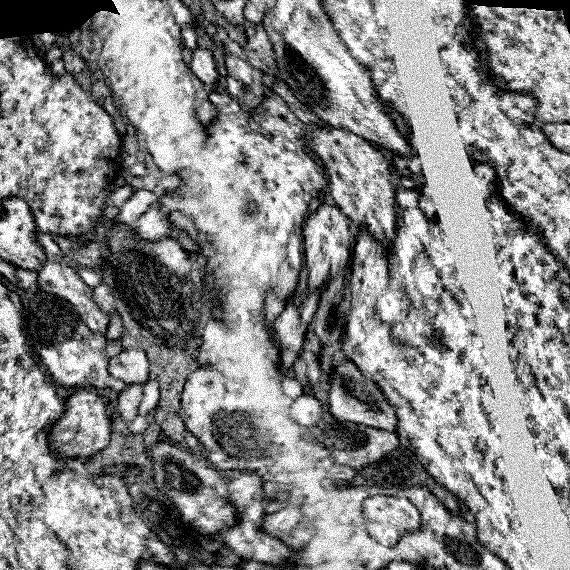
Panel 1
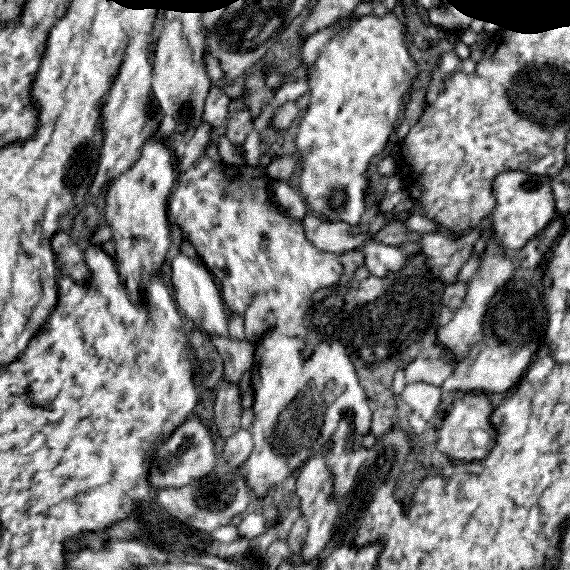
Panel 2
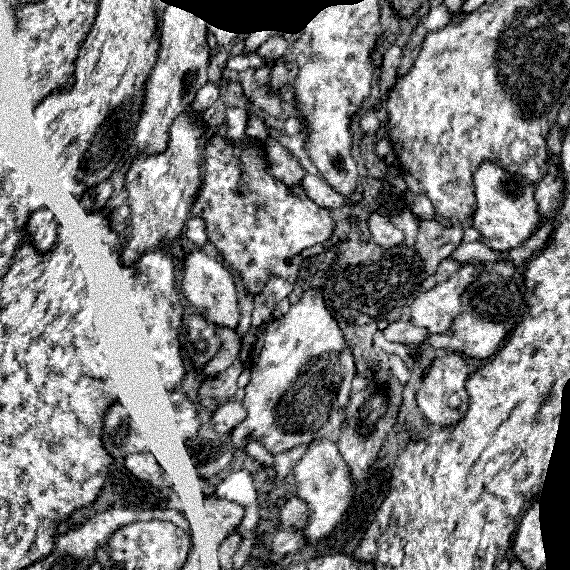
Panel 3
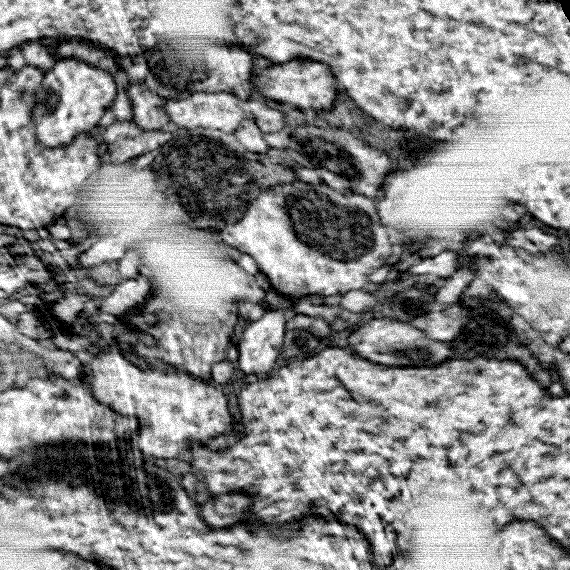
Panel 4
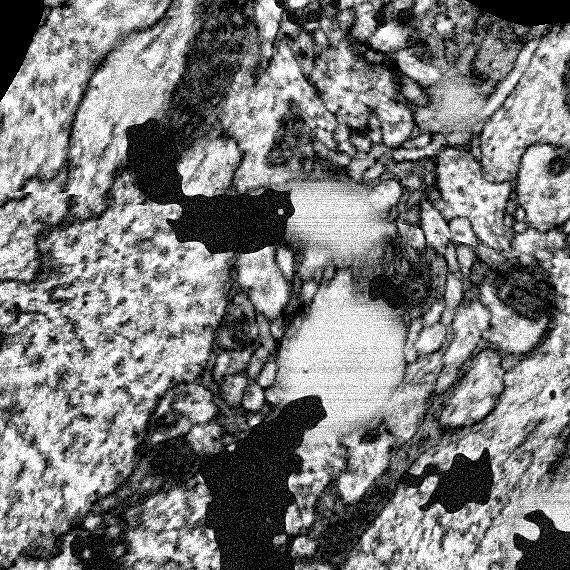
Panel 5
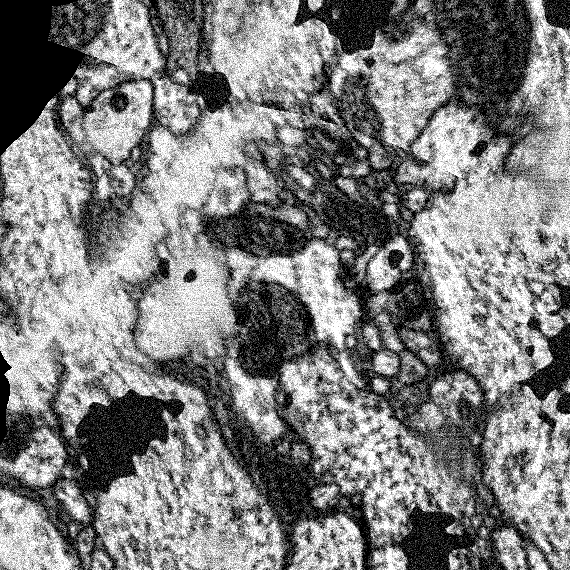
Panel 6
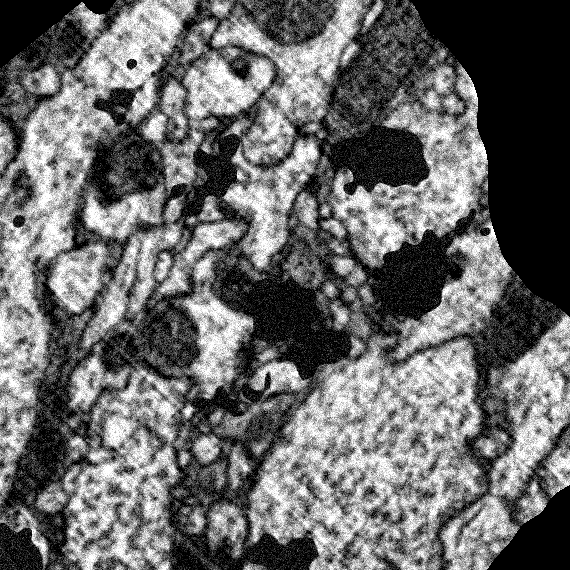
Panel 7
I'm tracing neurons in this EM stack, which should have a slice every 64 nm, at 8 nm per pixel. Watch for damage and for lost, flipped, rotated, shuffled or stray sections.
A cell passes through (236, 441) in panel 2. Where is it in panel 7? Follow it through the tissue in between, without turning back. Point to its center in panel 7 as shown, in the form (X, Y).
(206, 450)

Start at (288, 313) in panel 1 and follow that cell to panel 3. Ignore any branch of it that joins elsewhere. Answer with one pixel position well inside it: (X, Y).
(229, 344)

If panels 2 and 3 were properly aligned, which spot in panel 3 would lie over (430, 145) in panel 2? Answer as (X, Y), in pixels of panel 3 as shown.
(415, 110)

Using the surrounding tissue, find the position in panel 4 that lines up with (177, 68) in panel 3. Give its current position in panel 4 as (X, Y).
(60, 413)

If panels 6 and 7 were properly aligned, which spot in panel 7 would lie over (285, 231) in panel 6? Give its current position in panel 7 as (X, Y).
(243, 283)

